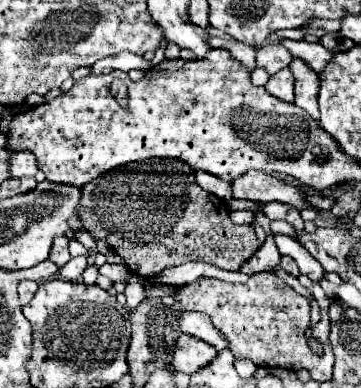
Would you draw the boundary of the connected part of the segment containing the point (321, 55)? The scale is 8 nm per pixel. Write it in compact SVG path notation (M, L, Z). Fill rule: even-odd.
M281 39L281 45L287 47L295 57L301 57L313 71L323 71L331 55L337 51L327 51L319 43L305 43L305 41L291 41L291 39Z

